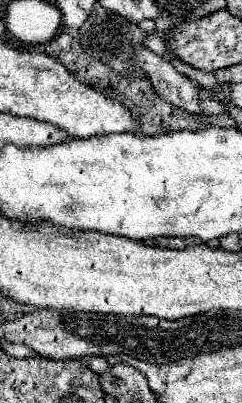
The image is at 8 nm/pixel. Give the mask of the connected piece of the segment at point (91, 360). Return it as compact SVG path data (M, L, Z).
M91 356L86 357L84 360L86 365L98 375L103 374L109 368L109 364L104 356Z

